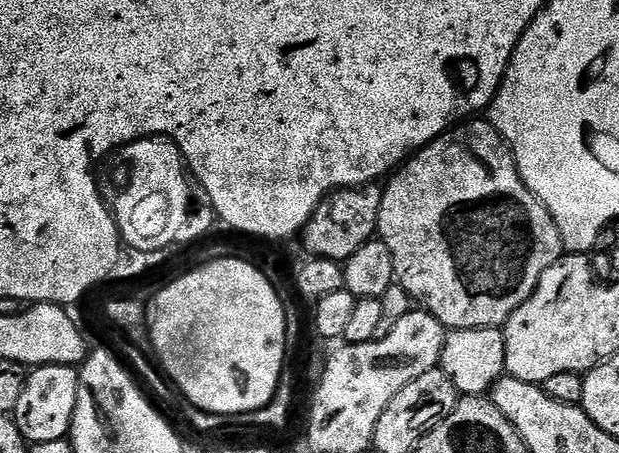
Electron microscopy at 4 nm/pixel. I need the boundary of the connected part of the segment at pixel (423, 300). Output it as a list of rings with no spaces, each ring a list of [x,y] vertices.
[[[474,117],[445,131],[439,139],[432,140],[421,151],[411,155],[401,167],[397,168],[396,174],[390,181],[390,184],[385,184],[382,192],[377,238],[386,246],[388,253],[392,253],[394,277],[398,284],[406,290],[415,304],[421,305],[430,314],[435,315],[442,326],[447,329],[459,331],[477,327],[501,328],[512,317],[512,313],[516,313],[516,309],[520,309],[520,305],[524,305],[524,301],[528,301],[528,297],[536,289],[540,277],[544,277],[544,273],[552,265],[556,265],[556,261],[564,254],[560,229],[556,225],[552,213],[548,213],[545,205],[530,192],[528,185],[524,185],[514,155],[510,151],[510,144],[504,142],[499,131],[485,118]]]

